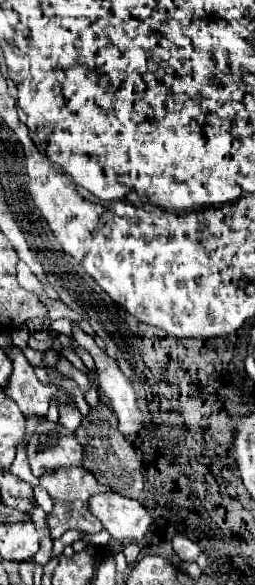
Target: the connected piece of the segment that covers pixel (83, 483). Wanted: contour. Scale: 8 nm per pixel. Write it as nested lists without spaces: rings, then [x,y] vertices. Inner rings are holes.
[[[67,467],[67,469],[59,469],[55,473],[47,473],[41,477],[41,487],[45,487],[53,499],[53,511],[49,513],[49,529],[51,529],[53,539],[61,537],[67,529],[79,529],[85,533],[99,533],[103,529],[99,525],[99,519],[89,513],[87,501],[91,495],[97,495],[97,493],[103,493],[109,489],[99,485],[97,479],[87,469]]]

